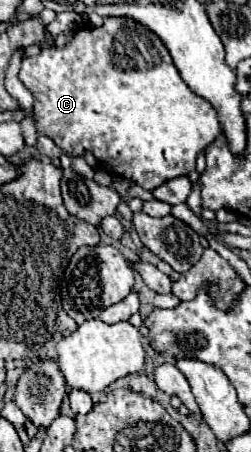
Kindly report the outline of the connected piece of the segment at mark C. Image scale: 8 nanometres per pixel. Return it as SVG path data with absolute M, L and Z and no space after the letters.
M106 18L104 20L104 26L100 28L80 28L72 42L68 42L64 48L46 48L42 50L38 56L32 56L32 58L24 58L22 60L22 68L20 68L20 74L18 78L22 80L22 84L32 92L34 96L34 114L36 114L36 128L38 128L38 134L44 134L48 138L54 140L56 146L60 146L68 156L84 156L84 152L92 152L94 158L98 160L100 168L106 170L108 174L116 174L116 176L124 176L124 178L132 178L138 186L146 188L146 190L154 190L158 188L162 182L168 182L172 178L178 178L178 176L188 176L192 170L194 170L194 162L196 162L196 156L208 146L214 142L214 138L218 134L222 134L222 126L218 122L218 116L216 116L216 110L212 108L212 104L208 100L204 100L202 96L194 94L186 84L184 80L180 78L166 46L162 44L162 40L150 32L148 28L144 28L142 24L134 22L134 20L128 20L128 18Z

